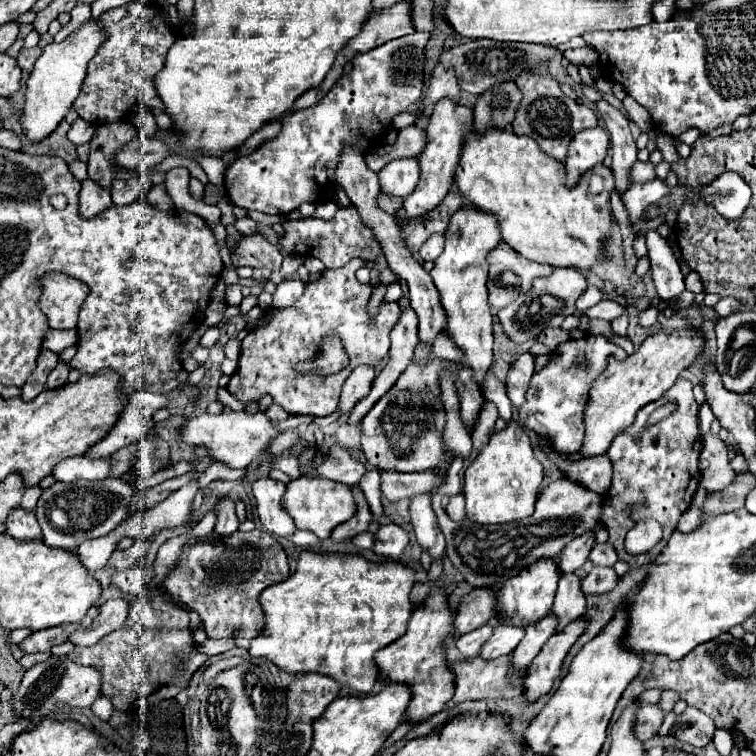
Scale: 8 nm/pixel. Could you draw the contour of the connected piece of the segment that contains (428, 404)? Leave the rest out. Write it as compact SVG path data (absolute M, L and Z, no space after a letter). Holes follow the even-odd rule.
M418 342L414 348L414 358L410 366L402 372L398 382L376 402L376 406L362 420L362 450L366 460L376 470L398 470L398 472L424 472L430 468L446 466L452 462L446 446L442 442L442 430L446 428L446 410L442 410L442 392L440 392L440 374L452 372L456 374L458 398L460 398L460 418L462 424L472 432L486 402L480 386L474 382L468 366L460 366L458 362L448 362L432 356L430 342ZM430 358L426 364L418 360Z

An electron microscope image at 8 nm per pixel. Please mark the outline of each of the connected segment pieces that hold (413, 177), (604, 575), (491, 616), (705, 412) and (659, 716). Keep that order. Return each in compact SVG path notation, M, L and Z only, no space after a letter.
M400 158L400 160L388 162L378 172L378 178L380 178L382 192L406 198L416 188L420 178L418 158Z
M594 566L592 572L582 580L582 590L584 594L606 594L610 590L614 590L618 582L618 574L614 572L614 568L602 568L602 566Z
M474 588L470 594L466 594L460 600L460 606L456 610L456 634L466 634L476 630L478 626L486 622L494 622L498 616L496 610L496 590L492 588Z
M702 402L702 404L700 404L700 424L698 424L702 434L706 434L706 432L710 430L712 420L714 420L714 412L710 410L710 404L708 404L708 402Z
M660 704L642 706L636 716L636 736L642 740L656 736L662 722L664 722L664 710Z

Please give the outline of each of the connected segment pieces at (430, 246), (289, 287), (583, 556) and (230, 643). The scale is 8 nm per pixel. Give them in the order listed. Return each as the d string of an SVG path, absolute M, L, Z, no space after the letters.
M434 234L426 244L422 244L418 254L422 260L436 260L442 254L442 250L444 250L444 236Z
M282 280L274 292L274 300L270 308L286 308L292 306L304 292L304 282L302 280Z
M586 532L578 538L574 538L574 542L566 544L562 554L558 556L558 566L562 572L576 572L578 568L582 568L582 564L588 560L590 550L596 544L596 534L594 532Z
M206 640L204 644L198 646L198 650L204 652L206 656L216 656L216 654L222 654L230 648L234 648L234 640Z

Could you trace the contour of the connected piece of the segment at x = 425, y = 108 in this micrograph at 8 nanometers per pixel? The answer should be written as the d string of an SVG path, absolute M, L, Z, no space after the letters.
M438 64L432 72L432 78L430 78L430 88L424 96L424 104L422 104L422 112L426 116L432 114L432 108L434 104L440 100L440 98L452 98L452 100L460 100L460 86L458 86L458 78L456 78L456 72L452 68L444 68L442 64Z

